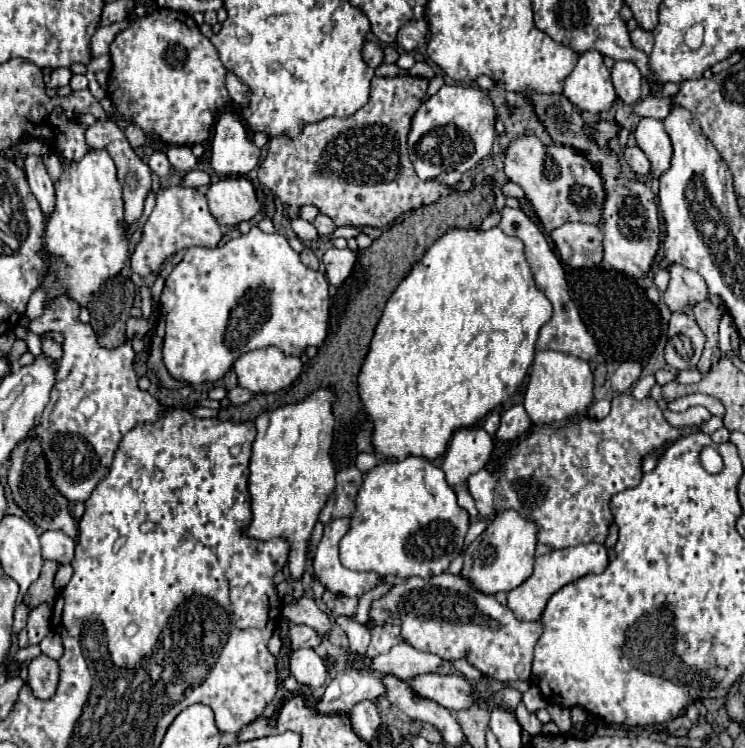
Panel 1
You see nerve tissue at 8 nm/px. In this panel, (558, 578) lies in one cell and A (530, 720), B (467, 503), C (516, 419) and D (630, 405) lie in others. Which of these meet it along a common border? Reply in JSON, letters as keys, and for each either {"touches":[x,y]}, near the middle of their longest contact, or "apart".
{"A":"apart","B":"apart","C":"apart","D":{"touches":[579,545]}}

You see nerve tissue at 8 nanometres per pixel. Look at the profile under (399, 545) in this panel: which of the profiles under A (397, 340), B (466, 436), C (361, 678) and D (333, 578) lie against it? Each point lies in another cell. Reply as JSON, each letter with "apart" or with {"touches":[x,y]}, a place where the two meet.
{"A":{"touches":[410,456]},"B":{"touches":[445,478]},"C":"apart","D":{"touches":[348,567]}}

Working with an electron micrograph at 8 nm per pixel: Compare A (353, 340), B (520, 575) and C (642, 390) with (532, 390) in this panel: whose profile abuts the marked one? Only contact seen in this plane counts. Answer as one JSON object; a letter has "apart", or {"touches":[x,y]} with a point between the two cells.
{"A":"apart","B":"apart","C":"apart"}

